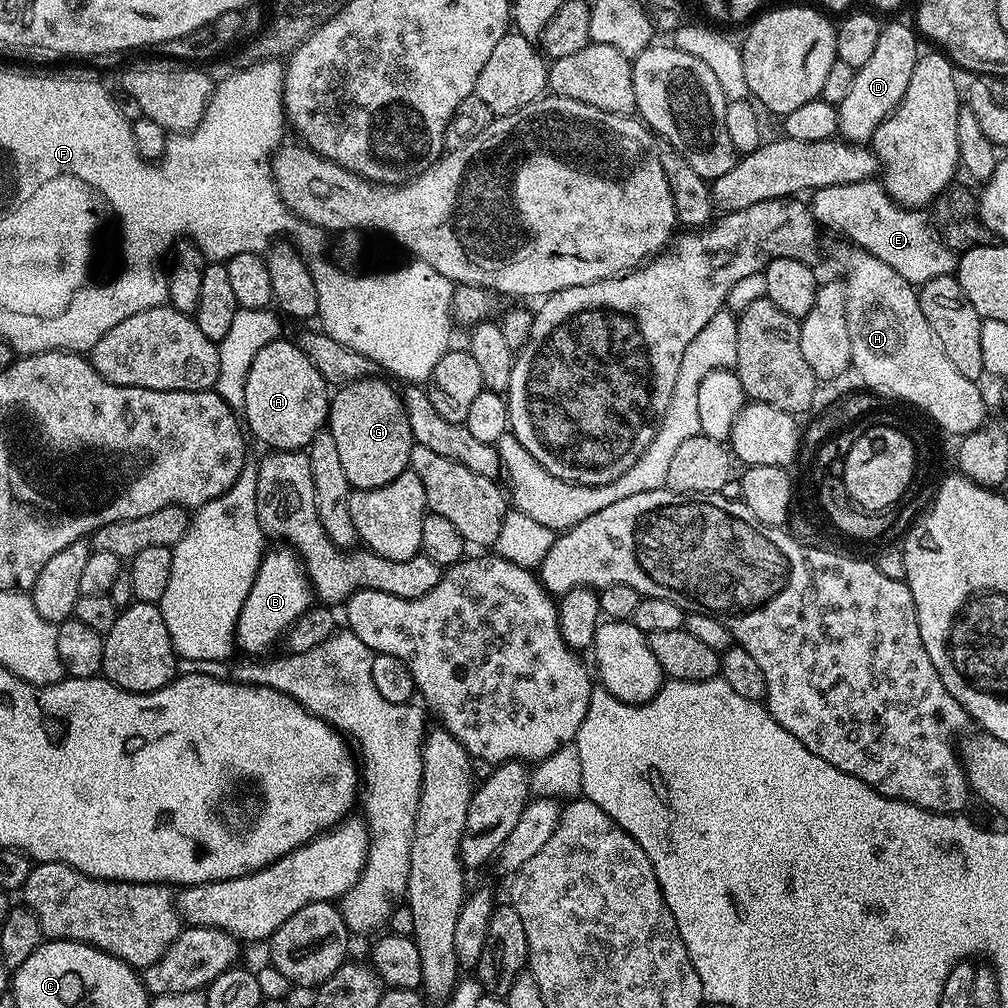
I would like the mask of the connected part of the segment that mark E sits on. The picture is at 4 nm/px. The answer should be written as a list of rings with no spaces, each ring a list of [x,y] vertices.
[[[879,179],[815,189],[810,196],[810,207],[821,229],[833,228],[848,239],[845,241],[874,254],[874,258],[882,258],[886,266],[898,270],[913,286],[956,271],[957,253],[945,244],[931,219],[923,211],[903,208],[891,200]]]

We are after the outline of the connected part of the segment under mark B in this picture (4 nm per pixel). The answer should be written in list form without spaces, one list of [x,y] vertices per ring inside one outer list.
[[[269,551],[261,559],[260,568],[250,586],[250,594],[246,594],[246,602],[238,614],[235,647],[239,651],[241,648],[244,651],[241,653],[249,657],[263,657],[275,644],[279,645],[287,635],[288,628],[298,622],[313,603],[314,593],[308,583],[304,565],[295,551],[287,551]]]

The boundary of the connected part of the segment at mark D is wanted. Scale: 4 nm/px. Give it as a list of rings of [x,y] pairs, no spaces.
[[[900,20],[894,21],[893,24],[885,23],[866,66],[856,69],[852,87],[838,106],[839,135],[849,144],[867,145],[874,130],[893,112],[898,102],[902,102],[906,86],[910,86],[910,74],[914,74],[914,66],[922,55],[922,47],[920,48],[919,42],[916,41],[917,29],[911,23],[908,24],[903,24]]]

